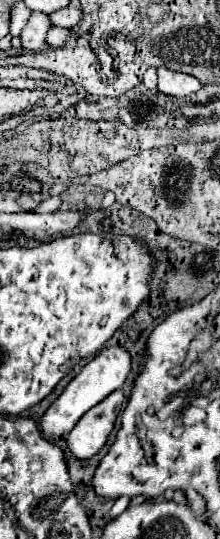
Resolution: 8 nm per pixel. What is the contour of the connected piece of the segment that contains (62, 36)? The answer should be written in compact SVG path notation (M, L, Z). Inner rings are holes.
M51 26L49 32L47 32L45 42L47 42L49 46L53 46L53 48L59 48L59 46L63 46L63 44L67 42L69 36L71 36L69 30L65 30L65 28L57 28L57 26Z

